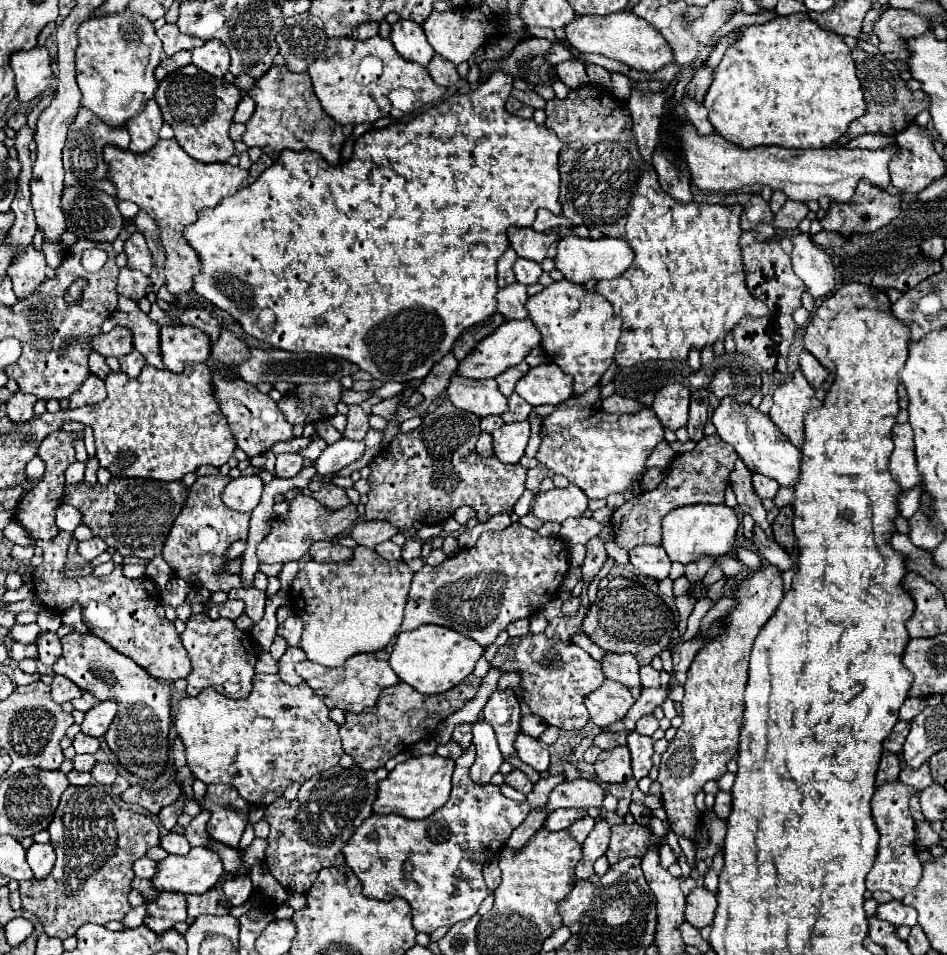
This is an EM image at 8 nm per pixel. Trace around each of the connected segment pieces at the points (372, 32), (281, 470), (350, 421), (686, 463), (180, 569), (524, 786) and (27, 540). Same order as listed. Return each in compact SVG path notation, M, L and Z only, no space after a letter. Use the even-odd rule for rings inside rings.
M363 23L351 33L351 37L355 37L355 39L369 39L369 37L375 37L377 33L379 33L379 23Z
M285 453L285 455L277 455L277 461L275 461L275 471L273 471L273 477L281 477L281 479L287 479L287 477L295 477L303 467L303 457L299 453Z
M349 405L345 437L349 437L349 439L365 439L367 431L369 431L369 415L361 409L361 405Z
M719 435L703 437L691 453L679 453L671 461L665 479L653 491L639 493L613 511L611 523L615 531L615 541L627 551L637 545L661 545L661 519L671 509L695 503L723 503L725 489L729 485L729 473L733 471L735 461L735 451L731 451L731 447L727 447L727 443L719 439Z
M209 475L209 477L197 477L193 487L189 487L187 503L173 523L173 529L165 541L163 547L163 559L169 563L173 573L187 581L193 587L205 587L211 593L213 591L225 591L229 593L233 587L243 587L241 573L229 575L229 583L219 583L219 569L227 563L225 553L229 545L237 539L245 539L249 533L249 515L231 511L221 501L221 491L225 489L229 477L225 475Z
M513 769L511 773L503 775L503 779L505 779L507 785L511 785L513 789L517 789L517 791L521 791L521 793L525 793L525 795L531 791L529 777L527 777L523 771L519 771L519 769Z
M11 519L11 523L3 529L3 533L5 533L5 537L7 537L9 541L13 541L13 543L17 543L17 545L23 545L23 547L35 543L33 537L29 535L29 531L27 531L23 525L19 525L15 519Z

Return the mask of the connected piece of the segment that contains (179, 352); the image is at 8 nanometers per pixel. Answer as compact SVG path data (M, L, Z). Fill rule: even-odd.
M171 325L163 327L159 335L159 349L163 365L181 373L185 363L205 363L211 353L209 335L191 325Z

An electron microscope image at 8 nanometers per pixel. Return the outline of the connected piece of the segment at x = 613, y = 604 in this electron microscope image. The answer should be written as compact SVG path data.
M613 577L605 589L597 591L597 599L589 605L581 627L601 649L613 653L631 653L641 665L649 665L655 655L669 647L671 633L677 625L673 611L659 595L651 593L633 579Z

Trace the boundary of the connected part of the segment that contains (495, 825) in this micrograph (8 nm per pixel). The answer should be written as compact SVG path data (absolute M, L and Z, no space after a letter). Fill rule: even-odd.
M471 745L461 759L455 763L453 791L449 801L423 821L403 819L401 815L371 815L363 827L343 847L343 857L351 871L359 877L363 885L363 895L379 901L391 901L395 897L405 899L413 909L413 927L419 933L433 933L439 927L449 927L467 917L473 917L481 901L489 895L483 881L481 867L495 857L503 843L511 837L511 831L519 827L527 817L527 803L517 803L501 795L495 785L479 785L469 779L469 767L475 761L475 747Z

